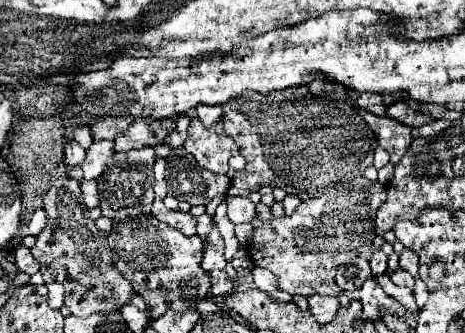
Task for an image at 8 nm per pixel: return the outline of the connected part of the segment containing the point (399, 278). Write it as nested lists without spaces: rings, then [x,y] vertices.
[[[397,269],[397,271],[391,275],[391,281],[393,281],[395,285],[401,285],[401,287],[409,287],[409,289],[415,287],[415,279],[409,277],[409,273],[405,273],[403,269]]]

